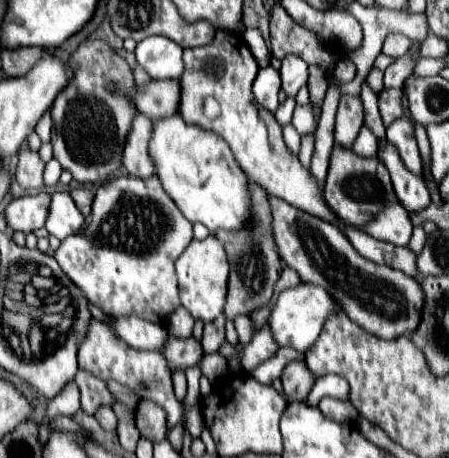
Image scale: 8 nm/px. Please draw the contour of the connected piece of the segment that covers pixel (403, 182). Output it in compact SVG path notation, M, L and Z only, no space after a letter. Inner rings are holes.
M387 137L379 139L377 157L381 157L381 161L387 165L397 199L407 211L417 211L417 209L423 209L425 205L429 205L431 197L429 197L423 175L415 175L405 167L401 155L397 153L397 147L391 145Z

